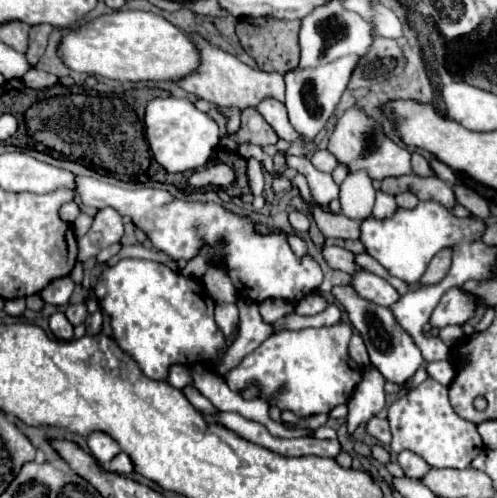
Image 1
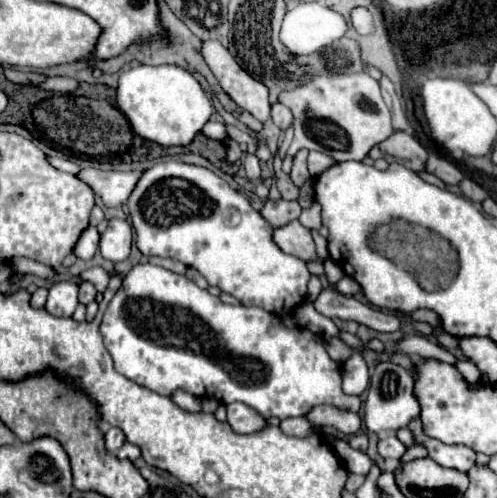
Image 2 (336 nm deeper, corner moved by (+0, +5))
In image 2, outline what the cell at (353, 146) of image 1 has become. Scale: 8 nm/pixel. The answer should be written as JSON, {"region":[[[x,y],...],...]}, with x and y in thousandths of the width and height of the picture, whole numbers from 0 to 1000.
{"region":[[[736,143],[704,151],[632,151],[620,167],[563,187],[559,203],[579,211],[592,231],[592,279],[567,327],[567,341],[577,349],[588,337],[588,315],[604,299],[644,303],[672,323],[728,323],[753,291],[793,267],[785,223],[765,191],[765,171]]]}

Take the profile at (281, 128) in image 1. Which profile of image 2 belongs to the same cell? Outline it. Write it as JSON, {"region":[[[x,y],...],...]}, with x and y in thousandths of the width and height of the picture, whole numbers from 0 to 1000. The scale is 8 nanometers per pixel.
{"region":[[[406,82],[406,114],[423,143],[435,151],[447,179],[479,215],[503,223],[519,243],[535,243],[543,235],[539,175],[507,159],[467,118],[459,98],[447,94],[443,82]]]}

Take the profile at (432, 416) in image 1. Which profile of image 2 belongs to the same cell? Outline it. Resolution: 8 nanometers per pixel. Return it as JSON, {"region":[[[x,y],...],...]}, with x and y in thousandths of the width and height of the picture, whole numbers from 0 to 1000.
{"region":[[[845,841],[829,845],[821,857],[825,857],[825,865],[833,865],[837,886],[857,894],[861,918],[869,918],[881,934],[901,938],[901,942],[918,942],[918,946],[930,946],[930,950],[942,950],[946,938],[954,934],[958,910],[954,910],[950,902],[942,902],[938,894],[893,894],[893,890],[885,890],[885,886],[877,886],[877,882],[857,878],[857,873],[849,869]]]}

